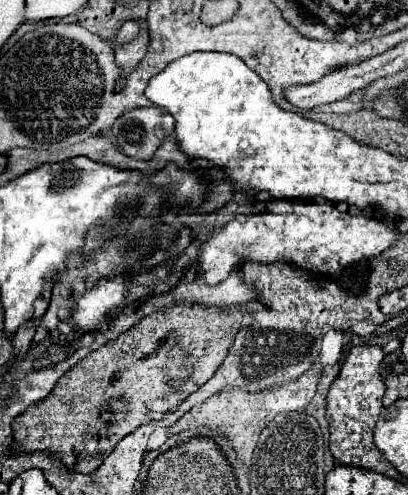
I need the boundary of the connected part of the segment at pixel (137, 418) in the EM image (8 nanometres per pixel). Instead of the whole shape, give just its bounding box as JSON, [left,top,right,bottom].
[12,303,250,473]

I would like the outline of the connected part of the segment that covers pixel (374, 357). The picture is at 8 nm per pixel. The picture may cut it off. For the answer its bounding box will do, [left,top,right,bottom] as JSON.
[326,345,390,475]

